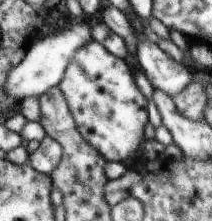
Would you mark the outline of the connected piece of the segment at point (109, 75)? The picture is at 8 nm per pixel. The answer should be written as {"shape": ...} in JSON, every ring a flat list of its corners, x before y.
{"shape":[[92,40,74,54,58,89,67,99,72,117,75,119,84,141,88,142,107,162,123,162,139,149,143,149,150,158,156,159,157,153,163,153,166,149,155,140,145,140,145,126,148,123,148,99,136,85,135,75,129,63,117,58,115,54,109,53,107,47,102,43]]}

